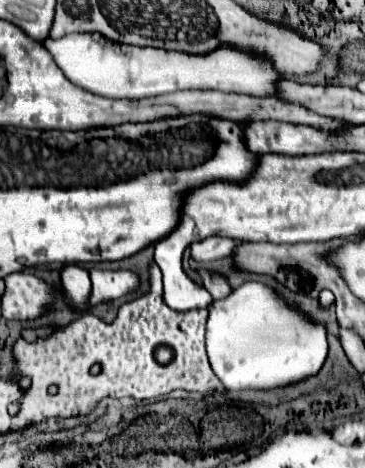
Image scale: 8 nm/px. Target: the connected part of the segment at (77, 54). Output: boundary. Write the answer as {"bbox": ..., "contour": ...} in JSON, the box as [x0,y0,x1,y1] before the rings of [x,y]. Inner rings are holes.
{"bbox":[43,33,281,99],"contour":[[[69,33],[61,39],[45,39],[43,45],[73,85],[109,99],[143,99],[181,89],[217,89],[223,93],[265,97],[269,91],[275,93],[275,83],[281,81],[281,75],[269,61],[229,51],[229,47],[221,47],[213,55],[181,55],[153,47],[125,47],[97,33]]]}

